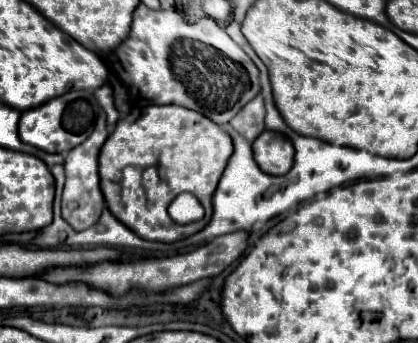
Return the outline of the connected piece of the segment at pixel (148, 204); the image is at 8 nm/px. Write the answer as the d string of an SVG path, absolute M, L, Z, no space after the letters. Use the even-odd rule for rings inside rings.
M176 105L132 109L118 121L100 153L100 187L108 209L138 237L160 243L174 243L204 229L212 217L212 195L218 179L232 155L232 139L226 131L196 111L172 107ZM180 193L196 195L206 207L204 219L180 225L168 217L168 197L174 199Z

